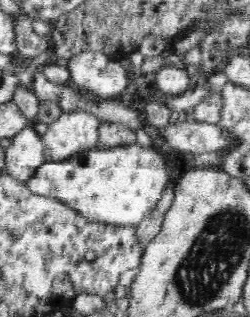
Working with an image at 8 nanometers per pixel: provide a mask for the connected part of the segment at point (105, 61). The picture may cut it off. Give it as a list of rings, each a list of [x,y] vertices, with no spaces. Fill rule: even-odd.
[[[101,51],[76,54],[66,66],[70,70],[70,79],[80,90],[93,92],[103,101],[118,99],[128,88],[127,66]]]

